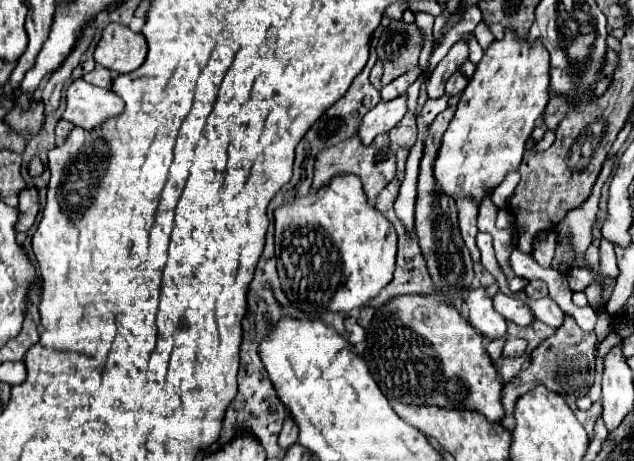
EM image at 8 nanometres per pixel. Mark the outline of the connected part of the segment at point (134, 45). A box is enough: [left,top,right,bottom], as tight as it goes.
[95,23,147,73]

